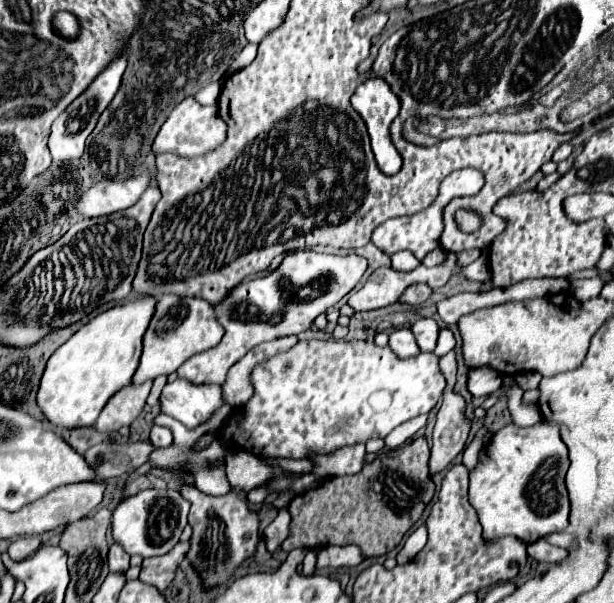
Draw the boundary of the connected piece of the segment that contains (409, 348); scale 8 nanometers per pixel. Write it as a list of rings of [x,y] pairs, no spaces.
[[[397,328],[395,332],[391,332],[389,346],[399,358],[409,358],[409,356],[419,354],[419,346],[417,346],[413,332],[409,328]]]

